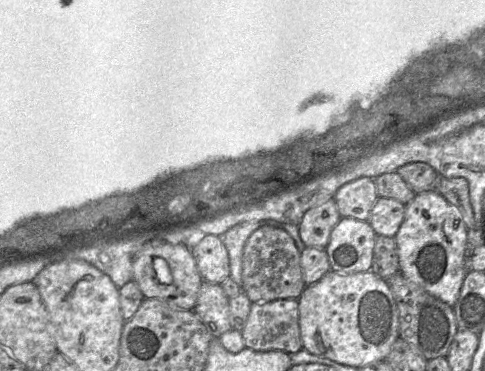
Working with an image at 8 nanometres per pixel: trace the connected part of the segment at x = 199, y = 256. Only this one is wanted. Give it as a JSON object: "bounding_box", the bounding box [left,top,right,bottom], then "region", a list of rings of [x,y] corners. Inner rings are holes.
{"bounding_box":[191,235,230,284],"region":[[[206,235],[191,249],[204,282],[222,284],[230,277],[230,260],[221,237]]]}

